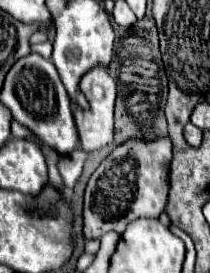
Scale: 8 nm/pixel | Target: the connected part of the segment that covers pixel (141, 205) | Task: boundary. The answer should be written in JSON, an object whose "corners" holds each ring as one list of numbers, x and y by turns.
{"corners":[[132,137,118,145,92,173,84,195,84,237,100,239,108,231,122,231,138,217,158,217,168,203,170,189,170,137]]}

